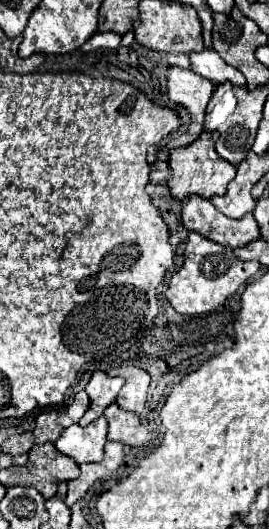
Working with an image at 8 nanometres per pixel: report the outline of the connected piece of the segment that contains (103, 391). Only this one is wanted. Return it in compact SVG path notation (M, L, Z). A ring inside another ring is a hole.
M95 371L91 381L87 383L85 391L91 399L91 405L87 409L87 413L81 417L79 425L89 425L93 419L97 419L99 415L103 415L103 411L115 403L115 397L119 393L119 389L123 387L123 377L109 377L103 371Z

